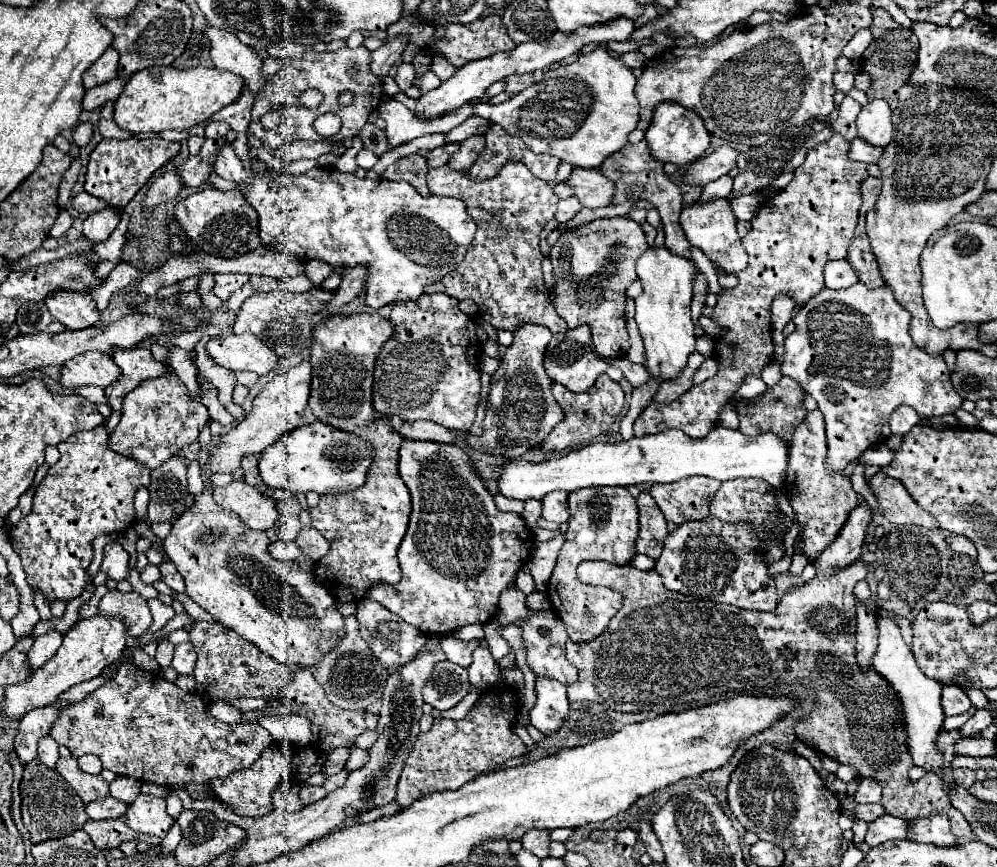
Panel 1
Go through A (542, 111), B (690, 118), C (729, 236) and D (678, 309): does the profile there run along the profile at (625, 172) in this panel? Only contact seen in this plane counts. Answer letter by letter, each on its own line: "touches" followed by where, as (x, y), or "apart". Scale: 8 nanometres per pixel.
A: touches (612, 154)
B: touches (651, 153)
C: touches (682, 228)
D: touches (676, 254)

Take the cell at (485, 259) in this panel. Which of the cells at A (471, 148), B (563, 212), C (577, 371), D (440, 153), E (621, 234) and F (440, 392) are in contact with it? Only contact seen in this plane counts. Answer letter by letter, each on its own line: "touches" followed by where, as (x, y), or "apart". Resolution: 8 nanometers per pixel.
A: touches (456, 169)
B: touches (556, 209)
C: touches (560, 332)
D: touches (437, 167)
E: touches (557, 311)
F: touches (444, 293)

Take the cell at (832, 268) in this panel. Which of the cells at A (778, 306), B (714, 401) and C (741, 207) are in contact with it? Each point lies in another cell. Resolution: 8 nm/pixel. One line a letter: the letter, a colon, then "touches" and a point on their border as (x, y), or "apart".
A: apart
B: touches (825, 265)
C: apart

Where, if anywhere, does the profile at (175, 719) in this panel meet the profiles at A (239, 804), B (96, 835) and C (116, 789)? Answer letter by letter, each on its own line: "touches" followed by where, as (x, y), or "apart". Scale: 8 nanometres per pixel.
A: touches (245, 767)
B: apart
C: touches (130, 776)

